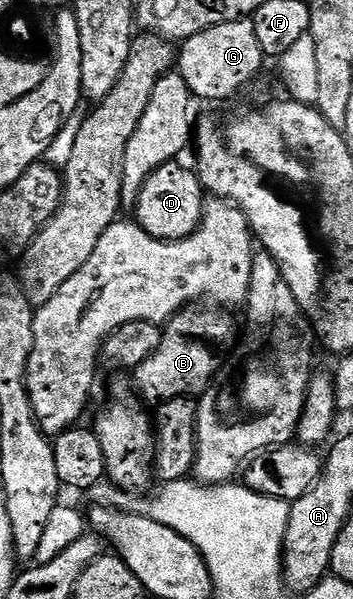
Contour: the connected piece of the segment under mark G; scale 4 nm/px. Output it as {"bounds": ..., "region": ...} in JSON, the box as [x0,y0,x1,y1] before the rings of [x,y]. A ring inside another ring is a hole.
{"bounds":[177,18,265,102],"region":[[[238,18],[229,24],[205,28],[205,32],[197,32],[197,36],[186,39],[182,46],[177,54],[177,73],[183,77],[185,84],[189,84],[196,99],[204,98],[207,102],[223,102],[238,90],[245,89],[265,63],[251,18]]]}

